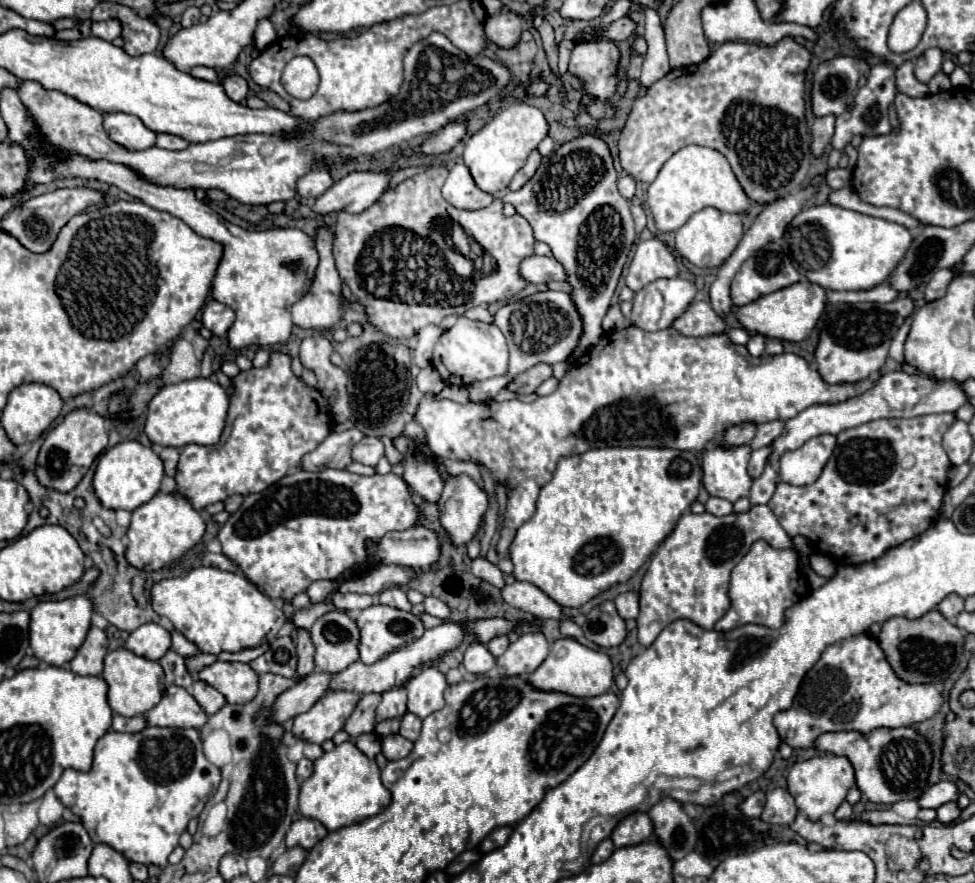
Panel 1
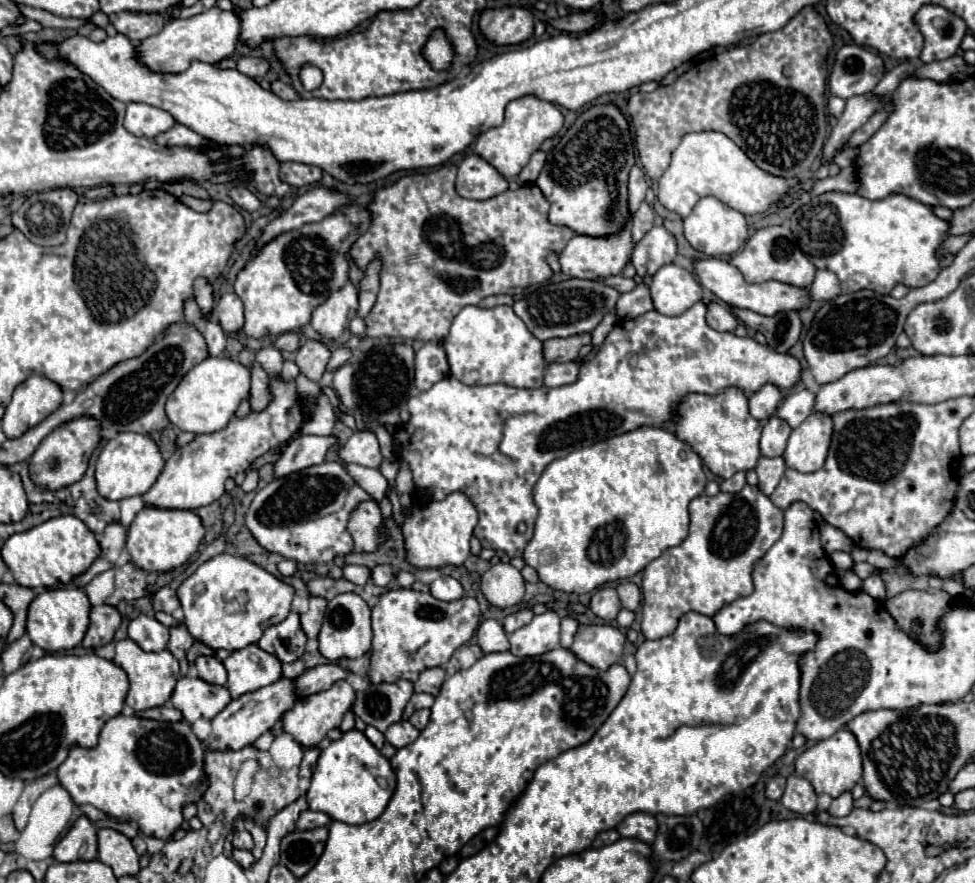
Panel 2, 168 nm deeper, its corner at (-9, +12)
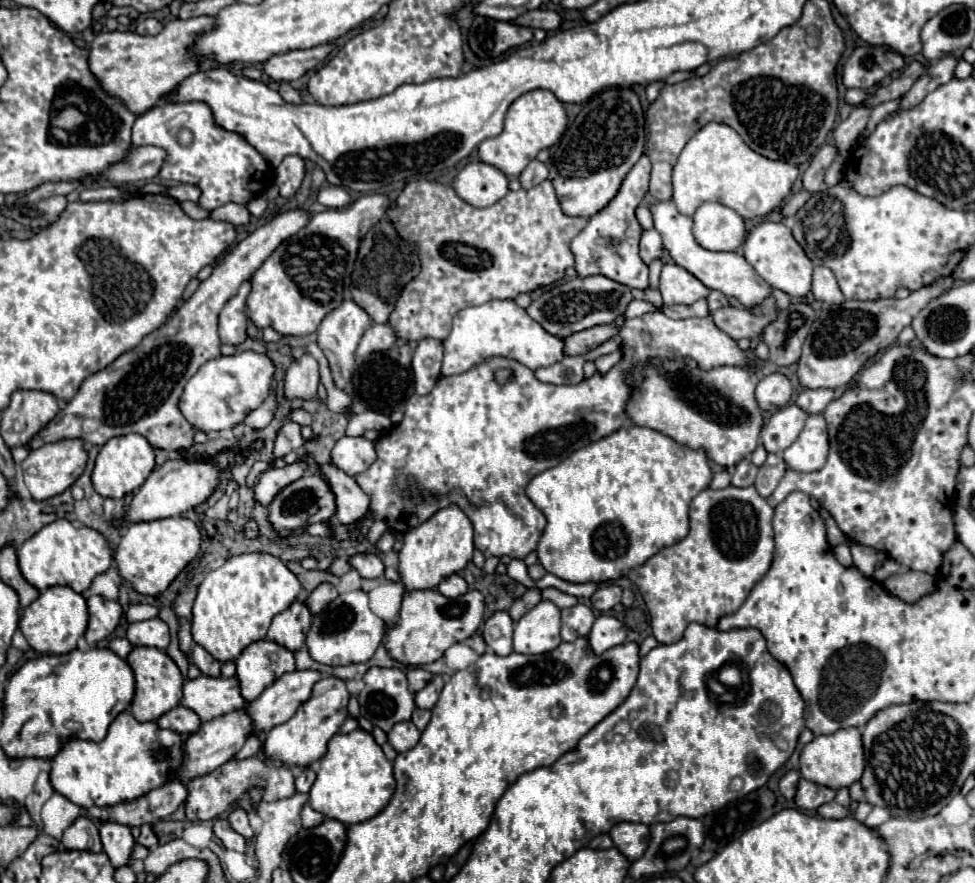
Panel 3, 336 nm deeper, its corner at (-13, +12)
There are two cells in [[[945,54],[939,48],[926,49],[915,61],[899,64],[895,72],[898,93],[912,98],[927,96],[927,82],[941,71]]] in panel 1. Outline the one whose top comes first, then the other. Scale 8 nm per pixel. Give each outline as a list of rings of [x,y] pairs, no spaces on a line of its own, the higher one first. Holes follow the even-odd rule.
[[[939,48],[926,49],[920,57],[915,58],[914,77],[919,82],[927,83],[941,71],[945,54]]]
[[[908,60],[899,64],[895,72],[896,89],[898,93],[906,94],[912,98],[927,96],[929,93],[926,83],[919,82],[914,77],[915,61]]]

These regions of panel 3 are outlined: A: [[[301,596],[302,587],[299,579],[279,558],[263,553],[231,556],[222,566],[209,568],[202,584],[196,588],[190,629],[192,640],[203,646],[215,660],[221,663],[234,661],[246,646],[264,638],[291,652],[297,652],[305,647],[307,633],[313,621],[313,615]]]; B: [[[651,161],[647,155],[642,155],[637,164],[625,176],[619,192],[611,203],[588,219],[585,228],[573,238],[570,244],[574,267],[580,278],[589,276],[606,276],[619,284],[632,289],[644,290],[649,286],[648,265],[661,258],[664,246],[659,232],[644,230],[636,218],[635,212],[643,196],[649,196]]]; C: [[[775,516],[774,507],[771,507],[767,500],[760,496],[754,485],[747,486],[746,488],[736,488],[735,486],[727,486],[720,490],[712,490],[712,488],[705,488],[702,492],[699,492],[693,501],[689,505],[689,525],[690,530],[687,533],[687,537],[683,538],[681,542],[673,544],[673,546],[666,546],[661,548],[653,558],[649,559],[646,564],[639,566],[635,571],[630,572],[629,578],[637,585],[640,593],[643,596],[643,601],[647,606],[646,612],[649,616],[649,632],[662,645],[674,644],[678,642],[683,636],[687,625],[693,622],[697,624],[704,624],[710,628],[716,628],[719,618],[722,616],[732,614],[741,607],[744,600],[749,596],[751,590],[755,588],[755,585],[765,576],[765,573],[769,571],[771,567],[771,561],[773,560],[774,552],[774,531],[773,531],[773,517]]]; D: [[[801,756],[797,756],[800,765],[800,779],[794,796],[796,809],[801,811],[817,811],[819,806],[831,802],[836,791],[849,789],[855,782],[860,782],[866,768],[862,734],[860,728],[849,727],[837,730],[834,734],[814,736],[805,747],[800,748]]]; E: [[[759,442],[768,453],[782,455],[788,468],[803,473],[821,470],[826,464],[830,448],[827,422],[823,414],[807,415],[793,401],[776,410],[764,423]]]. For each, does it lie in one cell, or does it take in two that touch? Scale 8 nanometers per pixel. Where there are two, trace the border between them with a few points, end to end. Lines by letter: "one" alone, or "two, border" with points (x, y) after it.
A: two, border (300, 598), (295, 599), (270, 621), (265, 637)
B: two, border (644, 230), (640, 235), (637, 251), (640, 259), (647, 265)
C: one
D: two, border (800, 777), (802, 776), (810, 781), (814, 781), (818, 785), (825, 785), (835, 791)
E: two, border (808, 415), (802, 428), (782, 454)

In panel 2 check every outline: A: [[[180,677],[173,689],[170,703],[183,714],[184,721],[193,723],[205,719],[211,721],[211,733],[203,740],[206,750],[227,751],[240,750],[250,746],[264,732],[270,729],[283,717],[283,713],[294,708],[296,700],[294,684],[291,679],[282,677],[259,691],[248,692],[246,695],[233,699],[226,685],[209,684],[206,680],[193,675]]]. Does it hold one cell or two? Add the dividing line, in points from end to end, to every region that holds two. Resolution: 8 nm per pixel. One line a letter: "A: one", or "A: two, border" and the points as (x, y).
A: two, border (233, 699), (221, 711), (210, 720)

